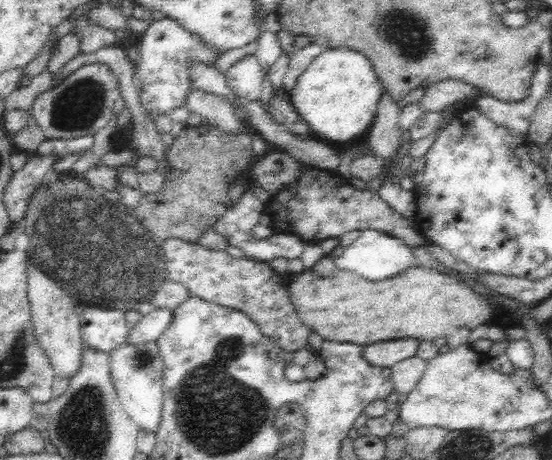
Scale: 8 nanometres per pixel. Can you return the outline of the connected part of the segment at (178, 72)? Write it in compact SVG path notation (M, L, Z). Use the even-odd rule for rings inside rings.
M169 16L158 21L153 20L142 32L134 77L139 78L140 81L138 98L142 110L149 119L155 120L175 108L186 105L187 95L194 87L189 71L196 64L214 67L220 54L209 44L205 44L199 35L183 28L179 21Z

